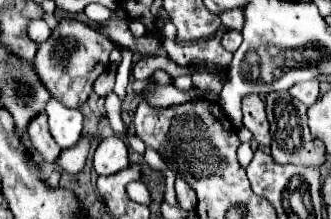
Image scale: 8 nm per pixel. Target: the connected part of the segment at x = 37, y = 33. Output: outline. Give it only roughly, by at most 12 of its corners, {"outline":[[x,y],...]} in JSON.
{"outline":[[30,21],[28,35],[36,43],[50,37],[46,21]]}

